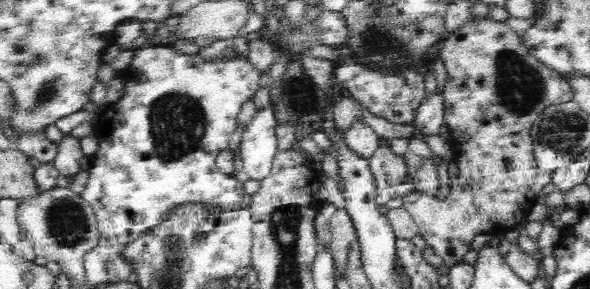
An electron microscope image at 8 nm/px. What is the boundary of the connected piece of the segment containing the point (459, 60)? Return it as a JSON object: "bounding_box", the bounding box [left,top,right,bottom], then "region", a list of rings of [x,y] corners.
{"bounding_box":[403,18,573,268],"region":[[[468,18],[468,20],[456,30],[452,31],[445,40],[443,40],[443,47],[441,47],[439,57],[443,59],[445,68],[447,71],[446,82],[444,85],[444,121],[449,129],[449,143],[452,147],[453,160],[457,162],[459,168],[459,175],[455,179],[451,179],[451,185],[449,194],[446,199],[438,199],[437,196],[430,196],[423,198],[417,191],[411,191],[403,199],[404,208],[411,214],[415,224],[417,224],[417,231],[421,234],[421,237],[425,239],[426,245],[429,245],[441,259],[443,259],[443,265],[447,265],[447,268],[452,268],[460,263],[463,263],[463,257],[465,253],[472,249],[471,241],[473,237],[479,237],[484,239],[487,236],[499,236],[500,234],[507,233],[508,230],[513,230],[517,225],[527,220],[529,212],[535,205],[537,194],[547,185],[549,182],[548,176],[545,175],[537,168],[535,164],[535,156],[533,156],[534,143],[533,138],[530,136],[532,125],[538,119],[539,115],[543,114],[550,106],[559,106],[563,103],[568,103],[573,99],[573,92],[571,92],[571,86],[569,83],[563,80],[563,76],[558,71],[551,69],[549,66],[541,63],[527,48],[521,43],[520,37],[509,26],[507,27],[495,27],[493,20],[489,21],[489,18],[477,19]]]}

